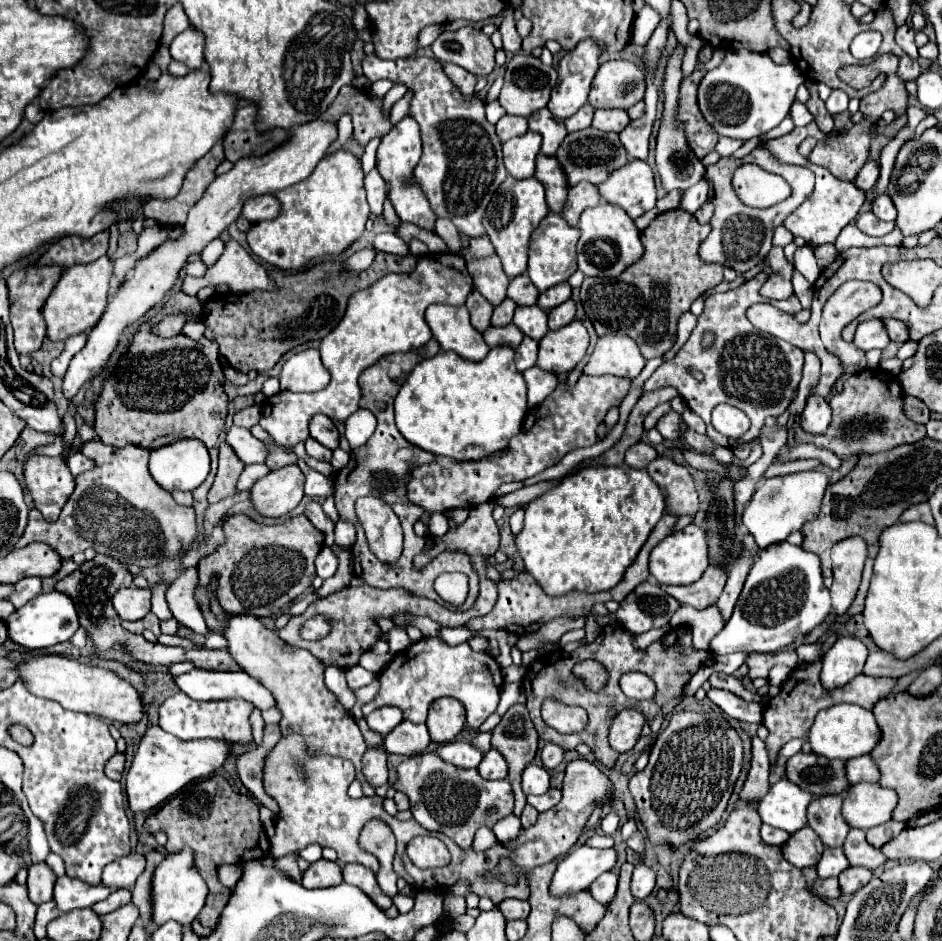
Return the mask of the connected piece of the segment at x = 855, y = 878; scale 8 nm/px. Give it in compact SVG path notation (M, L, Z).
M848 866L840 876L838 876L838 882L840 882L840 890L842 894L854 894L860 886L866 886L872 878L872 872L868 868L854 868L854 866Z

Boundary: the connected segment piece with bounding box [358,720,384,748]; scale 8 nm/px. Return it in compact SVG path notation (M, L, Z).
M360 720L360 722L358 722L358 726L360 726L360 732L362 732L362 736L364 736L364 740L366 740L368 748L384 748L384 738L382 738L380 734L372 732L372 730L366 726L366 722L364 722L364 720Z

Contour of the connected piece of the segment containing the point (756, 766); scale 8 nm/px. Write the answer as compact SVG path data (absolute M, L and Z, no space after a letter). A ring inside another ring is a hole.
M754 736L752 738L752 768L748 772L744 788L740 792L742 800L758 804L760 798L766 796L766 792L770 788L770 784L768 784L768 768L770 768L770 762L768 762L766 746L758 736Z

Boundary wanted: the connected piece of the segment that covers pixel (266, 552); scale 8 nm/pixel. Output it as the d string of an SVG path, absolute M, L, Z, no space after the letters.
M236 514L224 520L222 530L226 536L224 544L198 562L200 586L196 590L196 602L210 630L222 632L220 622L208 608L208 596L204 596L204 586L210 582L212 574L220 576L218 600L230 614L274 616L310 588L312 578L316 576L314 558L324 546L324 534L314 528L306 516L294 516L284 524L264 526L244 514Z

